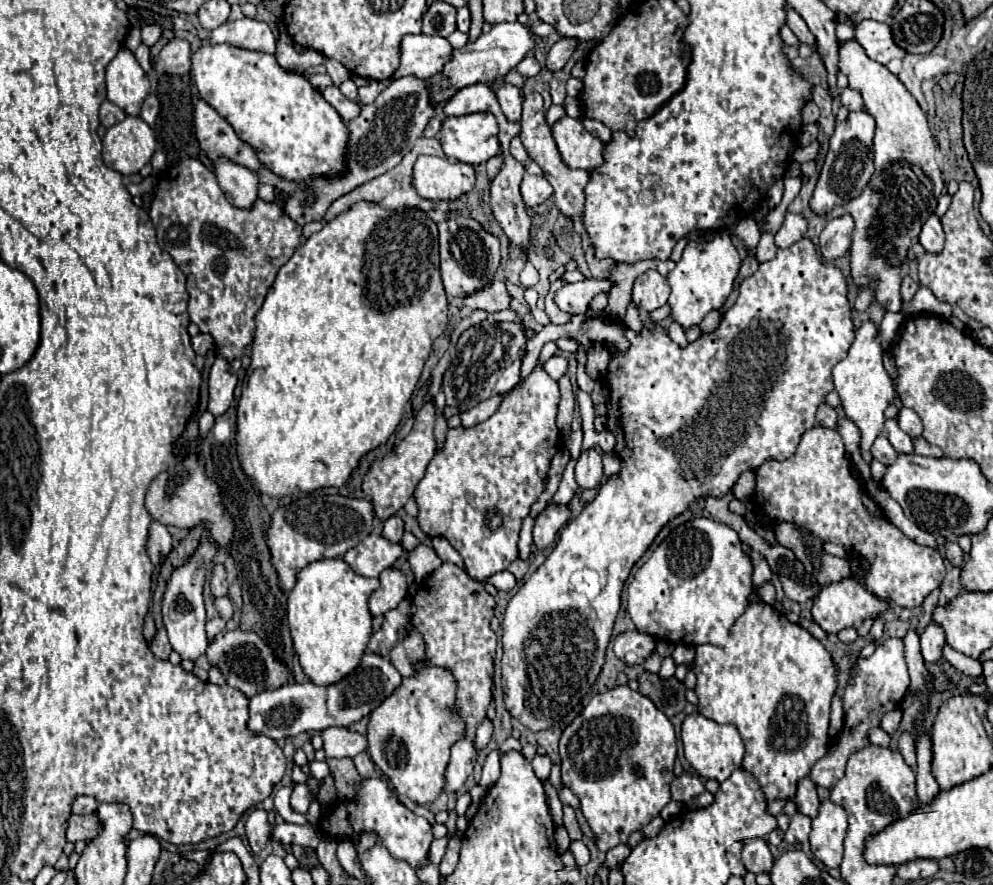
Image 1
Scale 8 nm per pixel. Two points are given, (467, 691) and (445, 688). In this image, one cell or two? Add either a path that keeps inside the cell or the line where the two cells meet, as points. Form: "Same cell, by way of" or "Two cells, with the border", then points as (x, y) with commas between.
Two cells, with the border (425, 660), (430, 662), (430, 664), (434, 664), (434, 666), (447, 668), (456, 678), (456, 706), (460, 716), (466, 722), (466, 736), (453, 745)

